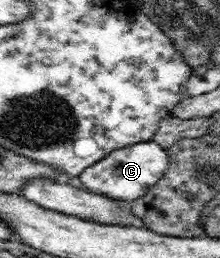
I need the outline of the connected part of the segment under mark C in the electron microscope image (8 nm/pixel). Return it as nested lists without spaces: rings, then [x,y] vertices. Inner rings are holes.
[[[152,138],[147,142],[135,143],[133,146],[114,150],[106,158],[84,170],[79,178],[83,186],[92,192],[104,195],[108,199],[133,203],[144,197],[150,186],[154,186],[160,178],[164,177],[168,166],[168,152]]]

